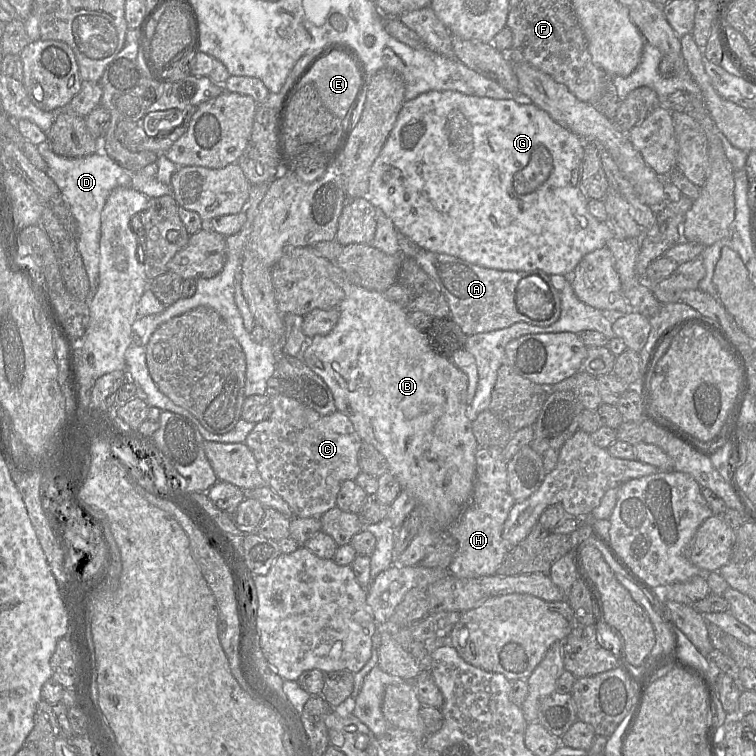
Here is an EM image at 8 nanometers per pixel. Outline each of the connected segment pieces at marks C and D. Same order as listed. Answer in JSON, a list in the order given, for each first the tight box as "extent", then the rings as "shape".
[{"extent":[245,393,362,518],"shape":[[[278,393],[272,397],[272,413],[269,418],[256,423],[248,434],[245,444],[252,451],[258,471],[265,483],[290,506],[294,515],[301,518],[320,518],[326,511],[336,507],[337,494],[345,480],[355,481],[361,469],[358,452],[362,439],[349,418],[336,410],[330,415],[321,415],[297,398]]]},{"extent":[37,143,133,292],"shape":[[[46,143],[37,146],[47,165],[45,172],[58,186],[77,220],[78,250],[93,292],[98,286],[102,210],[113,190],[131,186],[133,174],[103,151],[80,158],[68,158],[55,154]]]}]

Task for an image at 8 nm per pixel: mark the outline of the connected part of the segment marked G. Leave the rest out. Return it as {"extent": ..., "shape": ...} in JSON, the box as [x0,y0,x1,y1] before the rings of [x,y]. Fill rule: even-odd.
{"extent":[366,90,614,276],"shape":[[[432,90],[403,103],[396,123],[370,169],[366,199],[393,221],[399,233],[409,237],[424,250],[455,256],[489,269],[541,270],[549,275],[565,276],[573,272],[586,254],[606,246],[614,237],[611,226],[607,222],[597,220],[587,209],[588,198],[580,181],[584,147],[585,142],[579,136],[561,126],[546,111],[526,99],[494,99],[454,90]]]}

